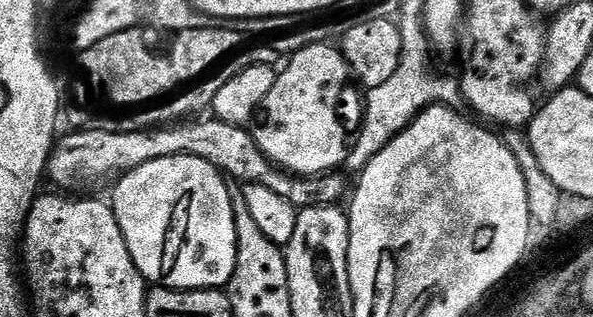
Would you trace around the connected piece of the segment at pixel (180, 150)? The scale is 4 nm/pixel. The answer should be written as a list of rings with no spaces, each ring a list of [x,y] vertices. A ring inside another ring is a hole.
[[[200,117],[195,121],[184,121],[179,125],[165,125],[147,131],[122,132],[115,129],[106,132],[85,129],[73,130],[69,134],[53,146],[46,172],[47,178],[52,178],[61,187],[57,188],[64,193],[92,193],[95,192],[92,191],[95,187],[102,186],[117,173],[132,171],[135,167],[158,161],[162,157],[193,155],[215,167],[229,180],[237,179],[237,184],[240,185],[262,185],[265,189],[278,193],[278,197],[289,199],[297,209],[336,205],[344,195],[344,179],[340,173],[307,177],[289,175],[274,166],[262,153],[262,149],[258,149],[247,126],[230,125],[215,117]]]

